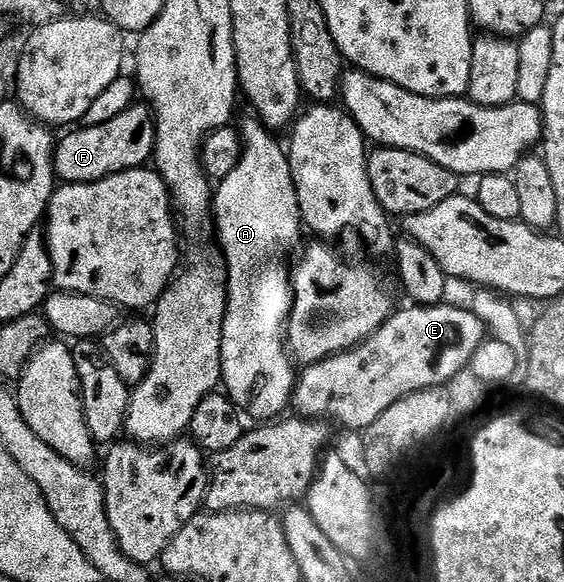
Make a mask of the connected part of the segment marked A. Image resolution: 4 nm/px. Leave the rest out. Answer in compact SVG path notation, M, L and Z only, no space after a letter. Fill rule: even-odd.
M253 116L239 126L239 133L245 145L241 159L223 181L216 183L211 207L216 233L221 233L227 271L225 316L221 321L221 381L224 393L242 415L261 418L257 420L277 420L286 413L285 409L290 409L295 385L295 362L287 349L285 317L291 314L289 253L303 235L303 223L286 147L282 143L280 146L269 127Z

